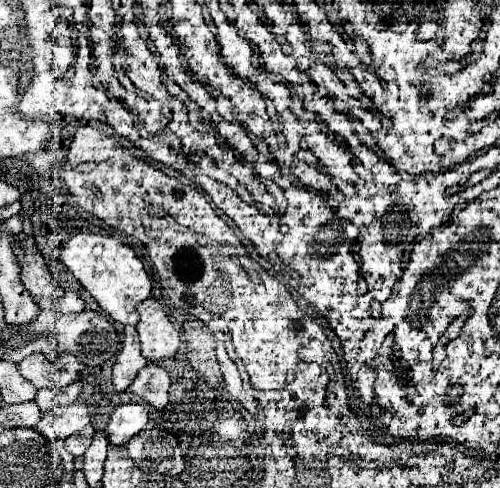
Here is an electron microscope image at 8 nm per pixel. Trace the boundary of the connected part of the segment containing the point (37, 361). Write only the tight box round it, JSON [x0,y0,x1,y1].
[18,354,52,390]

